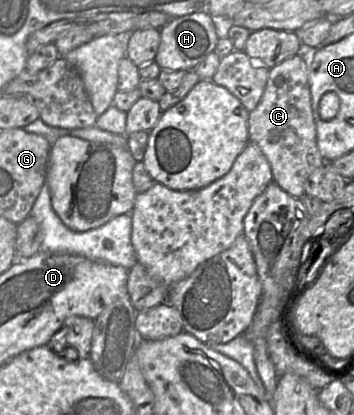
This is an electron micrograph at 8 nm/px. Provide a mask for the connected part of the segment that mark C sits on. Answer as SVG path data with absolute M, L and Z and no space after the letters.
M303 51L269 68L261 100L249 114L248 132L250 142L261 149L270 163L273 181L291 196L302 200L307 178L325 164L317 147L309 85L309 53Z

